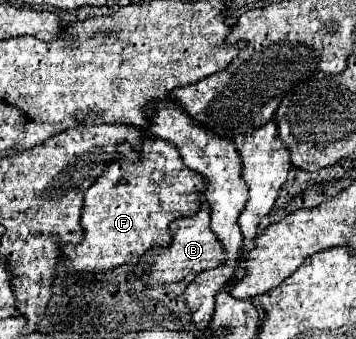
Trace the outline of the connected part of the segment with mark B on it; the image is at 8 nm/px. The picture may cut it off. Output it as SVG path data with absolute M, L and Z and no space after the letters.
M202 204L200 210L190 216L190 218L180 218L170 224L172 230L172 244L168 248L150 248L146 254L140 256L138 264L134 266L136 276L146 284L146 286L162 286L162 284L172 284L180 282L186 276L212 270L216 266L222 266L226 260L224 248L220 246L218 238L210 230L210 208L208 204Z

